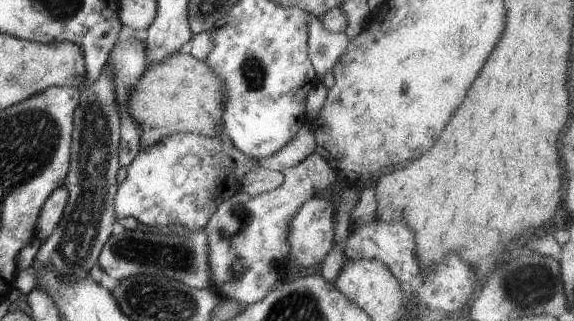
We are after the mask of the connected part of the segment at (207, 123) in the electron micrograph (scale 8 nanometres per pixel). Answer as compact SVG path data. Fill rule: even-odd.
M188 50L175 53L173 56L167 58L164 62L159 64L147 64L144 75L139 78L138 83L134 86L129 99L129 112L133 115L133 118L138 122L141 133L141 144L146 146L154 145L158 143L162 138L168 137L170 134L178 132L202 134L208 137L219 136L224 133L225 129L222 121L223 107L227 100L227 87L223 84L223 79L218 75L217 71L214 71L205 61L196 59Z

